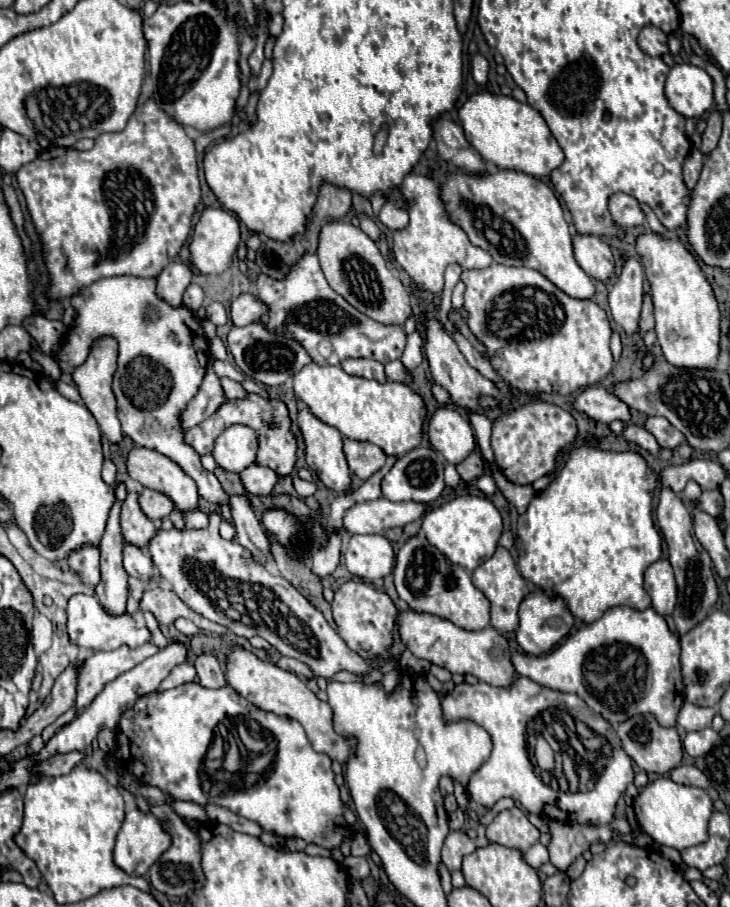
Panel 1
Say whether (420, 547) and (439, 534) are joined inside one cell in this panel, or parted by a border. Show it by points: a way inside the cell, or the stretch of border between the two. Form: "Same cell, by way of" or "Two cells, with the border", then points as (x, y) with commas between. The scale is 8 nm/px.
Two cells, with the border (421, 531), (436, 548), (440, 549), (440, 552), (444, 553), (444, 556), (448, 557), (449, 561), (463, 566), (471, 573)

